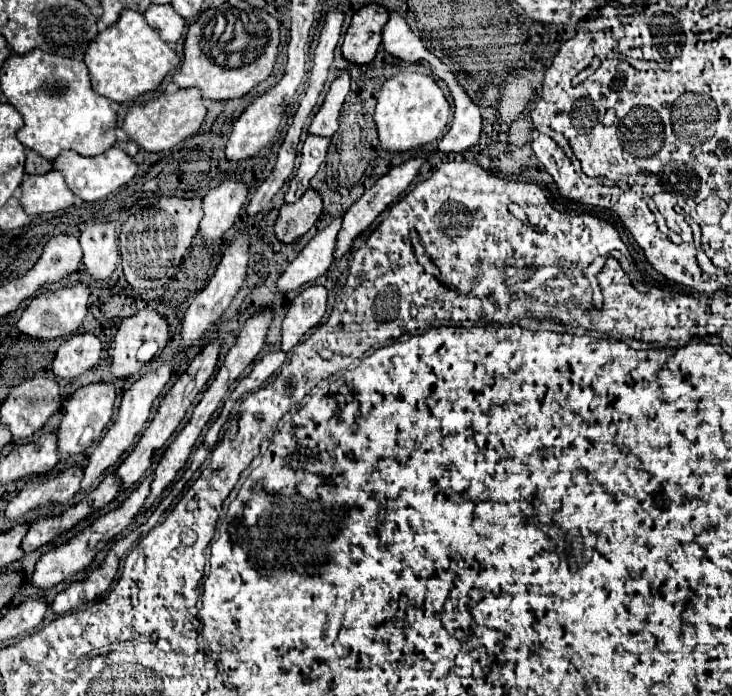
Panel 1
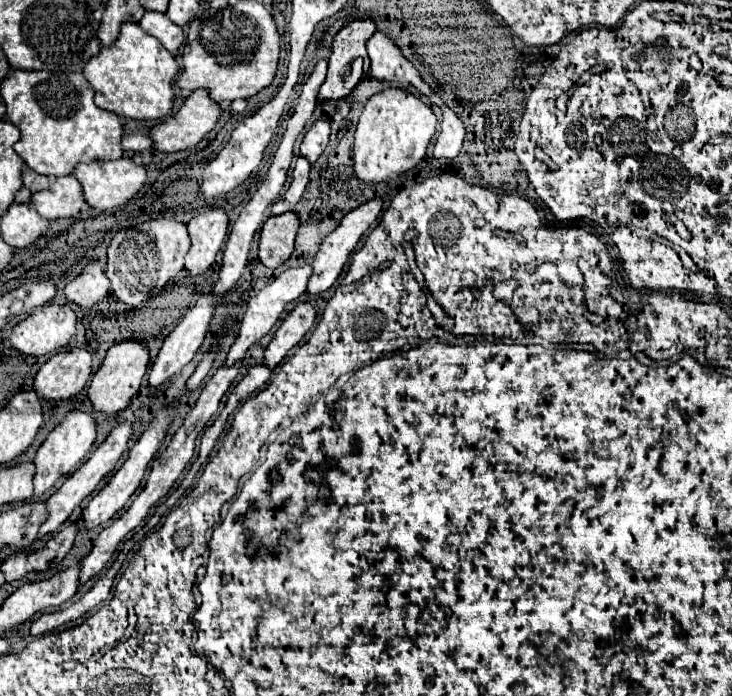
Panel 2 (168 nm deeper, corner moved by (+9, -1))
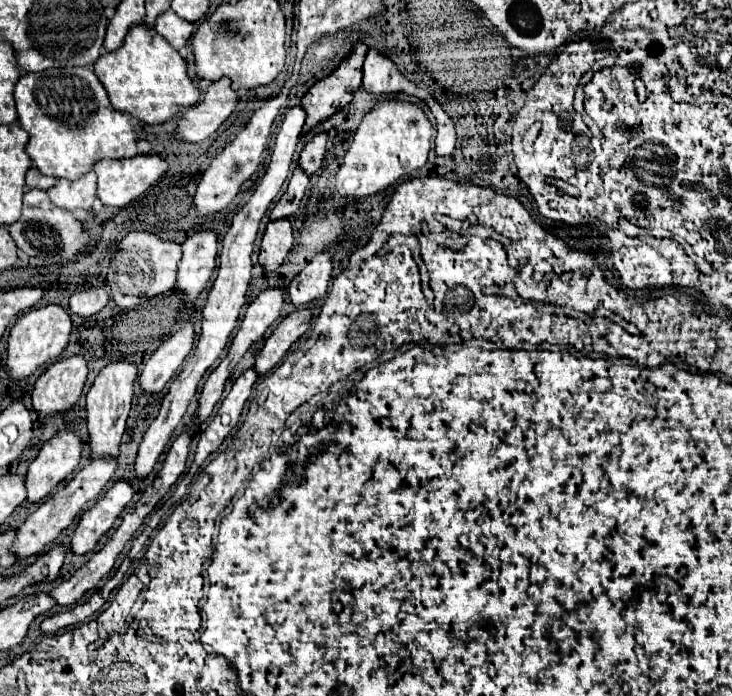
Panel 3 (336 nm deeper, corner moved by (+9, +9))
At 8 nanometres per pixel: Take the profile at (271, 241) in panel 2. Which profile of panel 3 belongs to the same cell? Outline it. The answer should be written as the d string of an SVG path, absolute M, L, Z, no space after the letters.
M279 220L279 222L269 222L265 236L261 240L261 252L259 252L259 264L273 272L277 270L289 250L293 248L293 232L289 220Z

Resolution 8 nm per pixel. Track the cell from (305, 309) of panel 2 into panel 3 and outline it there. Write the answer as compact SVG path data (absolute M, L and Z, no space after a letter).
M297 310L289 314L285 320L279 322L279 326L273 330L273 334L267 338L263 350L259 352L255 360L255 372L259 376L267 374L277 366L277 362L283 360L287 350L293 346L293 342L299 340L307 332L311 324L311 312L309 310Z

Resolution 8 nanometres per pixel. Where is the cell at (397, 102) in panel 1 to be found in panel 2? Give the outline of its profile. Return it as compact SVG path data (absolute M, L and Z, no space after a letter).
M387 88L373 94L357 122L353 162L357 178L365 182L383 182L417 166L437 130L437 118L431 106L403 88Z

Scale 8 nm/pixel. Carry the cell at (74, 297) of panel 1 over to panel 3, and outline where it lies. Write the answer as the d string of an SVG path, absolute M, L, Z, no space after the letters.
M55 304L43 306L43 308L33 308L27 314L19 316L17 324L9 332L9 346L7 346L7 374L11 382L19 382L23 378L29 378L35 374L41 366L51 364L61 356L65 346L69 344L69 334L71 334L71 318L69 314Z

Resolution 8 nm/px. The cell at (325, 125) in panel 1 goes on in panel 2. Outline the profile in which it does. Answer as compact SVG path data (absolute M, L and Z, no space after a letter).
M317 120L313 122L313 126L307 130L307 134L303 136L303 142L301 142L301 154L309 158L309 162L313 164L317 160L317 156L325 150L329 142L329 124L327 120Z

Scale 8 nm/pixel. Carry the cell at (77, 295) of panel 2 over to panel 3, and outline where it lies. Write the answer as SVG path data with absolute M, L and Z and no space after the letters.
M105 286L85 288L85 290L77 290L71 296L69 308L73 314L77 314L81 318L89 318L89 316L95 316L99 310L103 310L107 300L109 300L109 292Z

